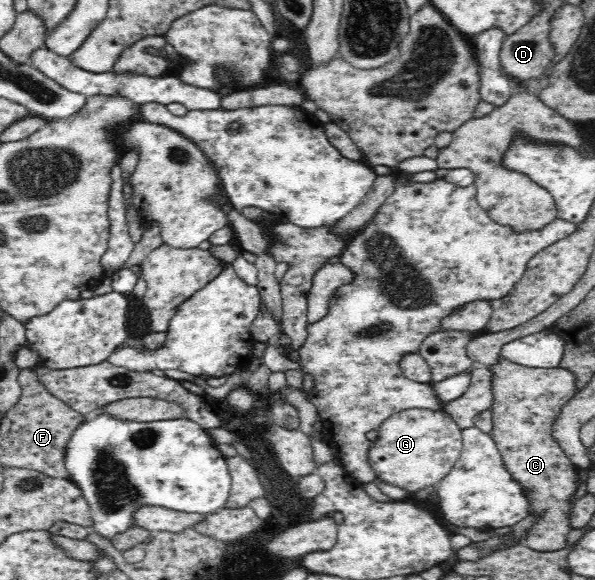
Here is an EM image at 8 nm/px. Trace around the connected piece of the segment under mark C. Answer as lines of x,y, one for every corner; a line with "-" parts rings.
505,358
489,367
492,370
492,392
493,404
491,413
493,416
493,429
491,432
492,440
496,443
502,461
512,478
521,484
524,496
528,501
529,514
539,514
534,524
529,528
525,540
527,547
538,552
552,552
566,548
568,544
568,532
570,527
570,514
574,503
572,496
576,494
576,476
578,466
574,465
565,454
558,441
552,435
554,420
560,416
563,407
574,396
575,376
569,370
560,368
530,368
511,363

